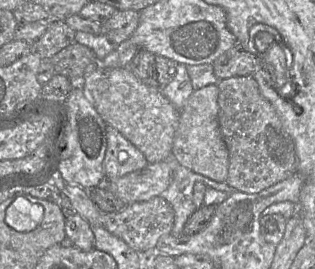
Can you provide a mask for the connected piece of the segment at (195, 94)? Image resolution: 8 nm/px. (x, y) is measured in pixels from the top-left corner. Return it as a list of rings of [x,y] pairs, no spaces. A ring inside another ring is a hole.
[[[208,85],[194,90],[180,110],[175,132],[172,158],[183,167],[217,182],[226,182],[229,168],[229,154],[218,123],[217,85]]]

